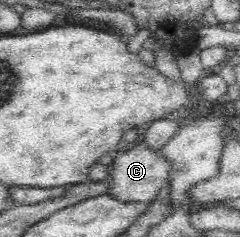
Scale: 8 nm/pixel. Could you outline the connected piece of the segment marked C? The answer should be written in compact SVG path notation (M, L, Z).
M144 142L132 146L124 146L114 154L114 161L110 166L108 181L112 194L119 201L127 203L148 203L158 199L158 191L170 181L171 164L160 150L151 149Z

